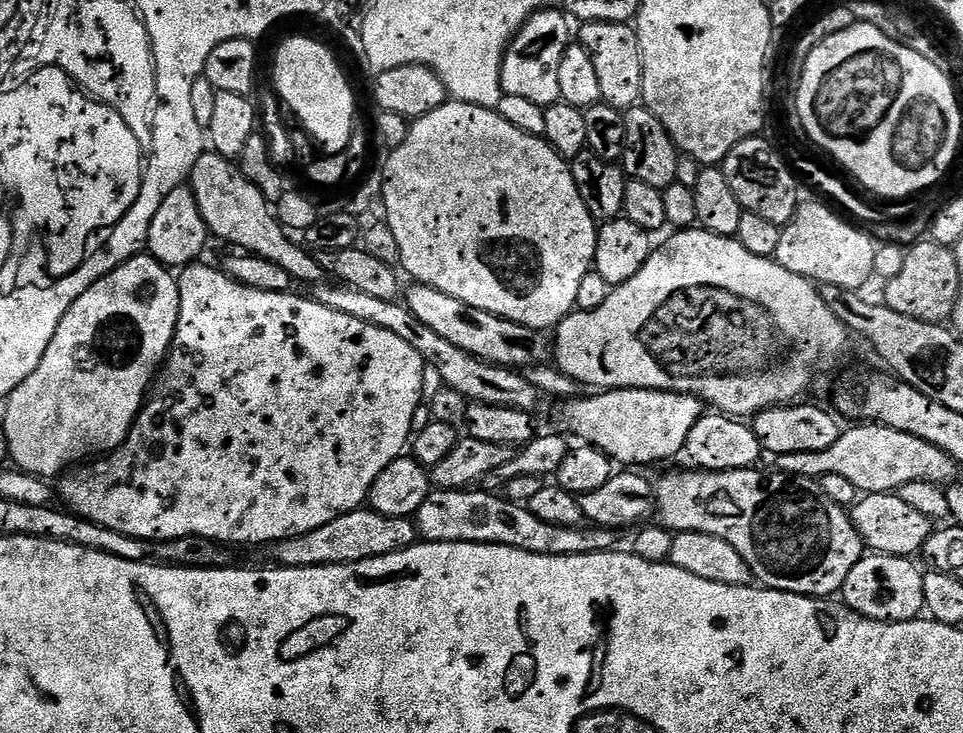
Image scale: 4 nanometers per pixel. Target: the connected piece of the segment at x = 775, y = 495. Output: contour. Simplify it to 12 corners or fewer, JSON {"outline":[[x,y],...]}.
{"outline":[[668,472],[654,512],[761,585],[832,598],[866,554],[819,479]]}

